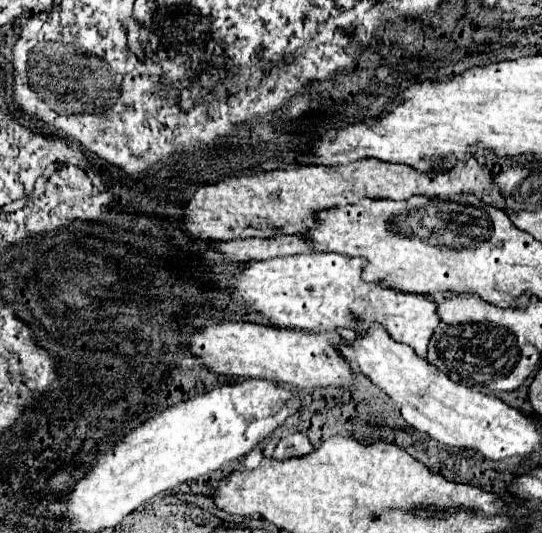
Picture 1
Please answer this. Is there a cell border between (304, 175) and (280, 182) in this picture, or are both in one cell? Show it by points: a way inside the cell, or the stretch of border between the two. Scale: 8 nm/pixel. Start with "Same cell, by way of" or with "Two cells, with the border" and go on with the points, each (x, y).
Same cell, by way of (291, 177)

